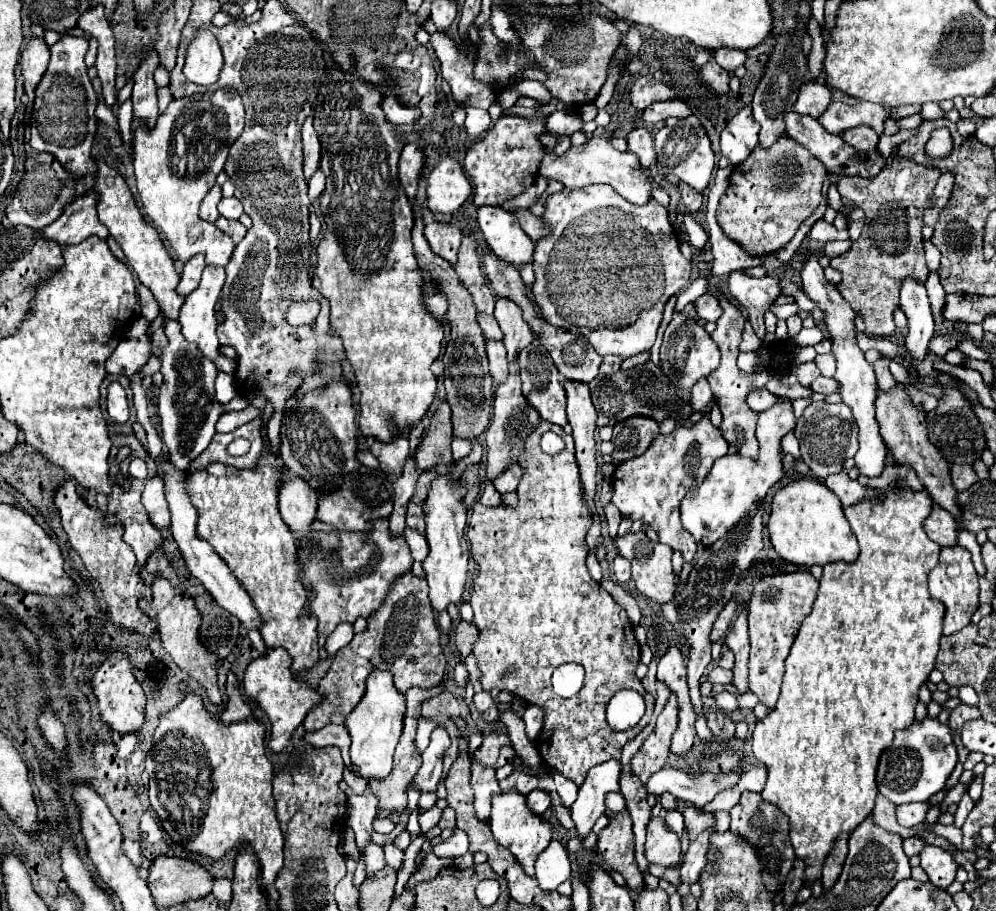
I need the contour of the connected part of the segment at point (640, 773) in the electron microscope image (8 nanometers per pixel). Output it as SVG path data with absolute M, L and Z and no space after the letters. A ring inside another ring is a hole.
M675 695L669 697L663 713L657 717L657 727L655 731L647 737L639 753L631 761L633 773L647 783L647 779L657 773L659 769L665 767L665 761L669 757L669 745L671 745L671 735L675 733L679 721L679 711L677 711L677 699Z

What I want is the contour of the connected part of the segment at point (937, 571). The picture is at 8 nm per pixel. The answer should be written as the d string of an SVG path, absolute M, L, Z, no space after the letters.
M959 545L941 549L939 565L929 575L929 593L933 599L943 601L943 605L945 605L943 635L961 631L971 621L971 615L979 607L979 583L977 583L977 571L971 561L971 553L967 549L963 549Z

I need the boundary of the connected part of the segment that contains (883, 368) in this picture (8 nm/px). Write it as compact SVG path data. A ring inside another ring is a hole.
M883 355L881 360L873 365L875 373L877 373L877 383L879 383L879 391L891 391L891 387L895 387L897 385L897 381L893 379L893 375L891 375L888 364L882 361L883 359L892 360L887 355Z

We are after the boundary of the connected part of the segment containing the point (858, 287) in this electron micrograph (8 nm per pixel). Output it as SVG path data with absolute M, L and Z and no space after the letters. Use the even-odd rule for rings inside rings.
M893 161L893 165L883 169L875 179L841 177L837 181L839 193L865 211L865 225L861 237L851 241L851 249L831 259L831 267L841 271L843 279L837 285L839 293L853 307L853 311L863 315L867 335L871 337L893 335L893 313L899 307L899 283L903 283L905 277L925 283L929 277L921 229L923 213L929 209L927 201L939 175L941 173L937 169L929 169L913 161Z

